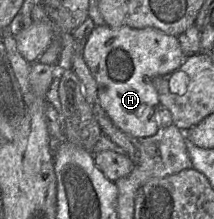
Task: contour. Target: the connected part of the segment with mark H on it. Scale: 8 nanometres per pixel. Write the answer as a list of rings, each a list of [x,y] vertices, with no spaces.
[[[104,24],[95,26],[90,33],[83,56],[96,80],[100,104],[112,122],[137,139],[155,135],[159,130],[155,110],[160,100],[153,79],[170,74],[182,65],[185,54],[178,37],[151,27],[114,28]]]

